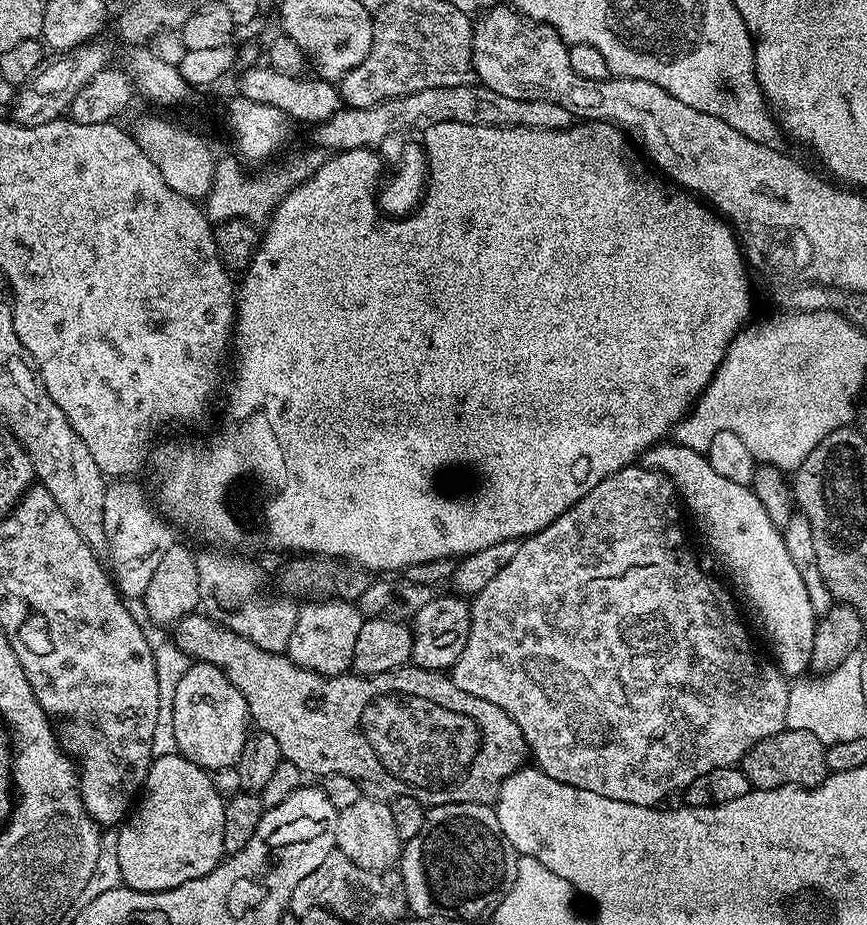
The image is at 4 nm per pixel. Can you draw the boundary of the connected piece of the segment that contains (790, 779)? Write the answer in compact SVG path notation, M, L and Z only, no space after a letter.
M785 727L784 731L755 744L738 766L746 774L753 788L780 788L783 784L812 788L829 775L825 747L817 736L810 734L810 730L794 730Z

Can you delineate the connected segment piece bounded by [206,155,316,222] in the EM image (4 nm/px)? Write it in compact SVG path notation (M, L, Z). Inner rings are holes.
M235 155L232 156L226 157L225 160L217 159L216 162L212 189L208 191L206 197L208 219L213 222L237 218L243 218L249 222L267 221L282 197L303 180L310 179L312 168L316 168L312 160L308 160L308 164L304 164L304 160L296 160L296 164L288 164L288 168L281 168L276 164L274 170L266 173L265 176L247 176L243 168L245 165Z

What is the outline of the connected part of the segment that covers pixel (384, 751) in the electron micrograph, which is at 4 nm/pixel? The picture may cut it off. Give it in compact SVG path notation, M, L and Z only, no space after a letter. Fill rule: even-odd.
M193 614L182 618L174 628L176 644L193 661L218 666L226 674L226 678L230 678L230 682L239 690L242 698L246 698L251 723L259 731L271 734L278 742L281 757L294 762L294 766L298 766L298 770L302 770L309 777L345 776L350 778L350 782L354 782L360 787L361 793L365 797L385 802L390 802L395 796L410 795L418 798L418 802L425 806L435 806L437 804L492 804L497 794L500 793L500 787L506 777L517 772L519 768L525 767L526 761L529 759L528 743L518 726L518 722L514 722L514 718L510 718L510 714L506 714L506 710L494 706L494 702L486 702L482 698L474 698L474 694L466 694L466 690L458 690L458 686L454 686L451 675L444 672L431 672L425 668L415 666L405 666L403 668L392 668L389 672L379 672L373 676L345 674L343 676L323 677L308 668L293 664L292 659L287 654L262 650L258 646L254 646L254 642L250 642L225 628L223 623L216 621L215 624L212 620L215 619L208 614Z

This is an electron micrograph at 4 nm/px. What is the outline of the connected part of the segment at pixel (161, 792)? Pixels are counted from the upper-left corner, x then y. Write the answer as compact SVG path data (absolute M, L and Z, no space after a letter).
M176 752L155 757L134 811L118 828L123 883L135 892L164 892L214 871L226 856L225 803L205 769Z

